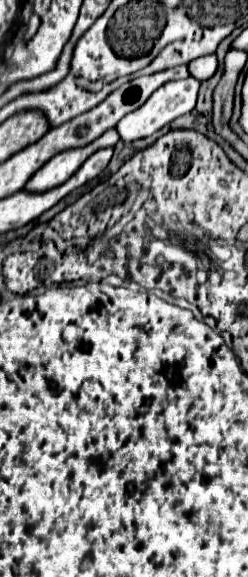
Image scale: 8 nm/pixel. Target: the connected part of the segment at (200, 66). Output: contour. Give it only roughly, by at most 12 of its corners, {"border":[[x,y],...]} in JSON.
{"border":[[215,54],[189,62],[189,74],[207,80],[217,72]]}

